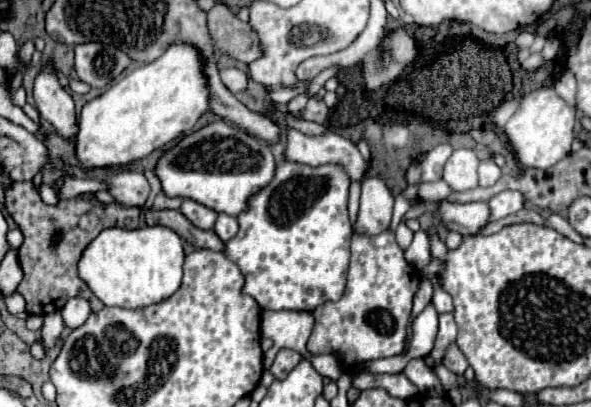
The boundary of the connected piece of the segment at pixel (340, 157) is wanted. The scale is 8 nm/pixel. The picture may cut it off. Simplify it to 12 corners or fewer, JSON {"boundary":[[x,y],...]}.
{"boundary":[[287,129],[283,159],[343,163],[351,175],[349,217],[355,225],[365,161],[337,133]]}

